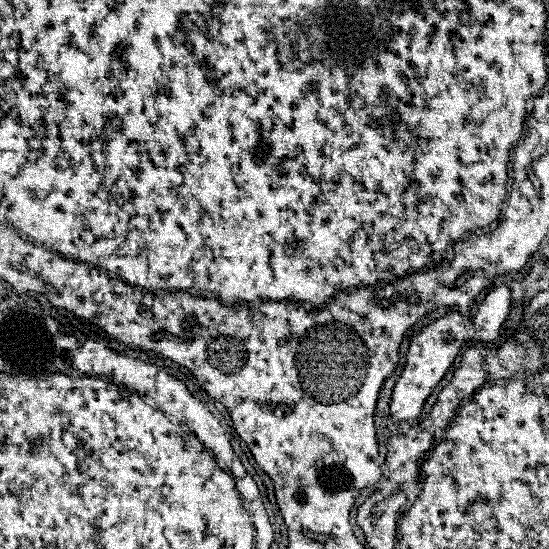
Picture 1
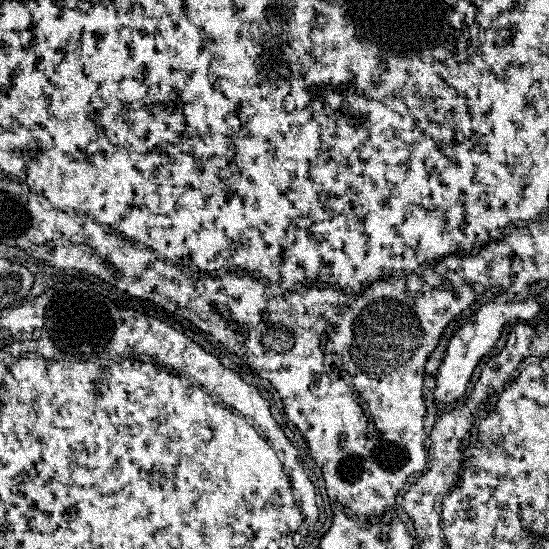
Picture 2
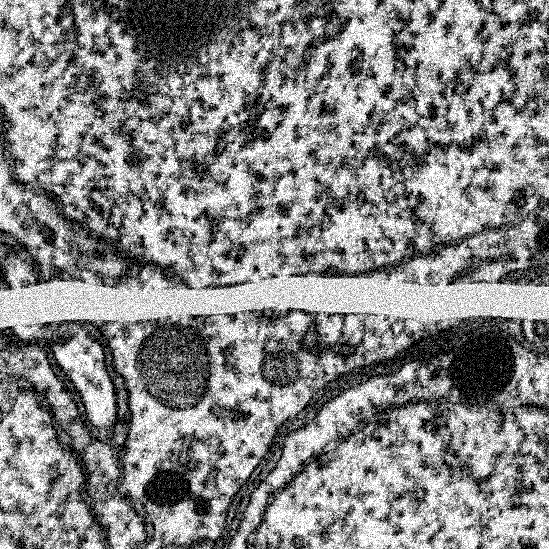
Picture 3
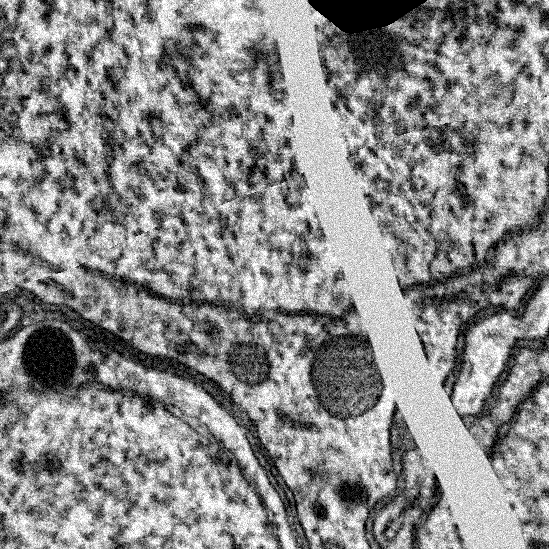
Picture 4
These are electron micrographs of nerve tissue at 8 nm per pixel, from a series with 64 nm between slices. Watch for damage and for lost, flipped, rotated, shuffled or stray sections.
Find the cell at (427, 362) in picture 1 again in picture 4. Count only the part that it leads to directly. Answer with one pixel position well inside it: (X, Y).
(487, 343)

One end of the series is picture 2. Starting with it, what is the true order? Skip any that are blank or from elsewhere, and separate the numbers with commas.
2, 3, 1, 4

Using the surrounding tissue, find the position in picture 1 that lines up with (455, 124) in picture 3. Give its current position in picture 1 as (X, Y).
(61, 135)

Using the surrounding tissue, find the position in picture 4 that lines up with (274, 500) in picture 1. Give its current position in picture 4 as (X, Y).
(295, 513)

